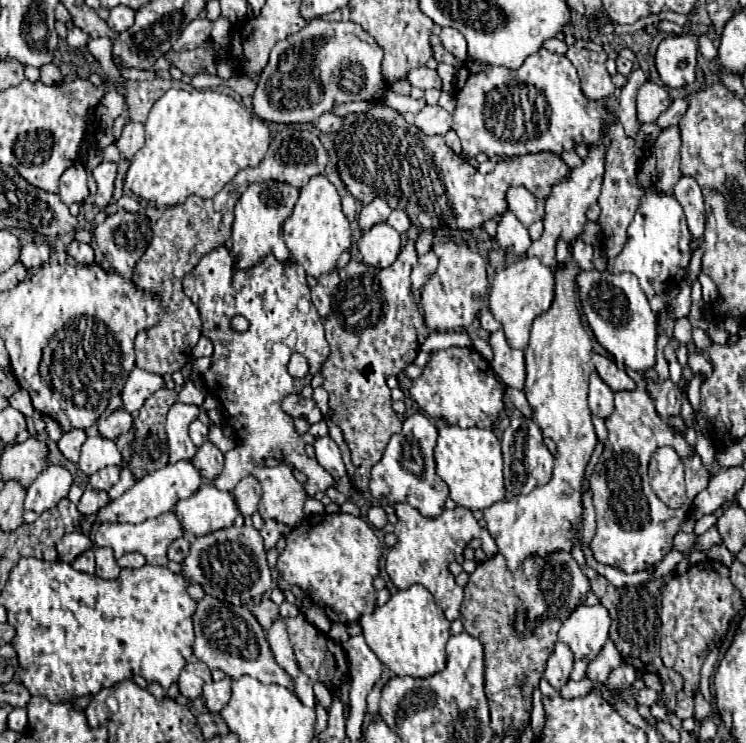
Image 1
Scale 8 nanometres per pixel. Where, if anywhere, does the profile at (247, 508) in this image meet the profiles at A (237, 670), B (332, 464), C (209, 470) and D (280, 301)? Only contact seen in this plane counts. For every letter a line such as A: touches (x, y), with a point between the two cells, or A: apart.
A: apart
B: apart
C: apart
D: touches (259, 485)

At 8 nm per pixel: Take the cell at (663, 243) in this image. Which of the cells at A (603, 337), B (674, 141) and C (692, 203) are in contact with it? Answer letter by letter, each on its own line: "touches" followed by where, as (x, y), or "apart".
A: touches (634, 276)
B: touches (663, 191)
C: touches (686, 221)

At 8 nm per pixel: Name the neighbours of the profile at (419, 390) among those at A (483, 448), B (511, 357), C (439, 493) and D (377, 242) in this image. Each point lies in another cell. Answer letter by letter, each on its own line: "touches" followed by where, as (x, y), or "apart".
A: touches (466, 427)
B: touches (495, 374)
C: touches (426, 414)
D: apart

